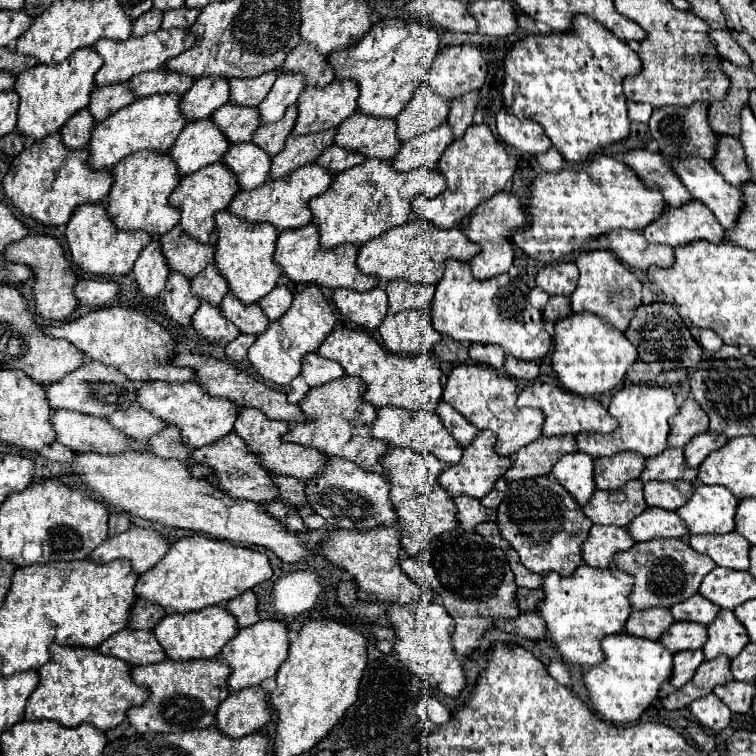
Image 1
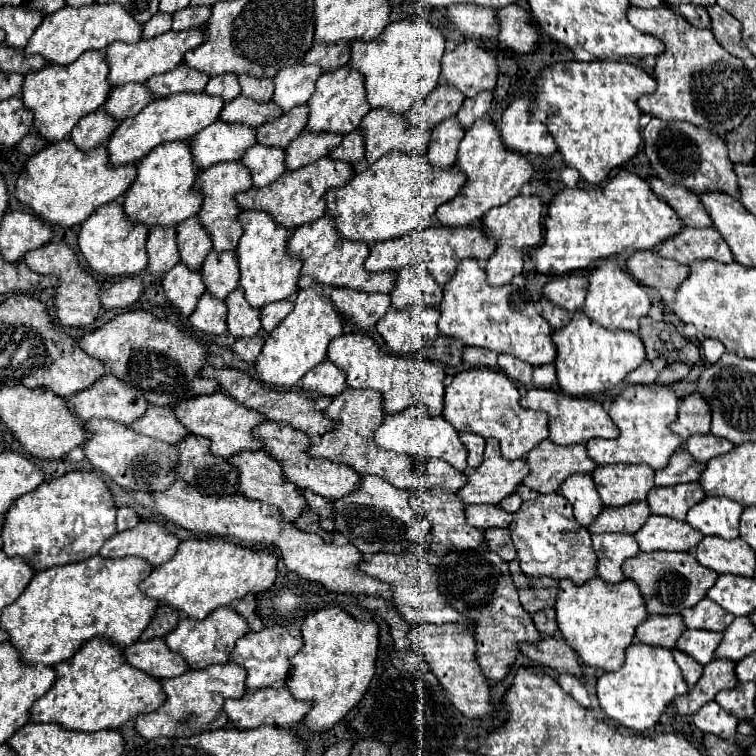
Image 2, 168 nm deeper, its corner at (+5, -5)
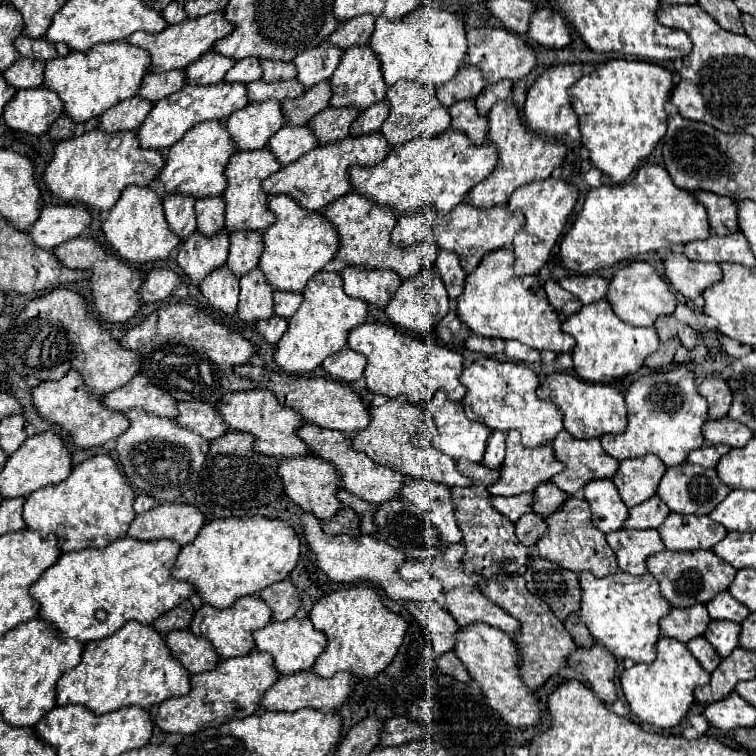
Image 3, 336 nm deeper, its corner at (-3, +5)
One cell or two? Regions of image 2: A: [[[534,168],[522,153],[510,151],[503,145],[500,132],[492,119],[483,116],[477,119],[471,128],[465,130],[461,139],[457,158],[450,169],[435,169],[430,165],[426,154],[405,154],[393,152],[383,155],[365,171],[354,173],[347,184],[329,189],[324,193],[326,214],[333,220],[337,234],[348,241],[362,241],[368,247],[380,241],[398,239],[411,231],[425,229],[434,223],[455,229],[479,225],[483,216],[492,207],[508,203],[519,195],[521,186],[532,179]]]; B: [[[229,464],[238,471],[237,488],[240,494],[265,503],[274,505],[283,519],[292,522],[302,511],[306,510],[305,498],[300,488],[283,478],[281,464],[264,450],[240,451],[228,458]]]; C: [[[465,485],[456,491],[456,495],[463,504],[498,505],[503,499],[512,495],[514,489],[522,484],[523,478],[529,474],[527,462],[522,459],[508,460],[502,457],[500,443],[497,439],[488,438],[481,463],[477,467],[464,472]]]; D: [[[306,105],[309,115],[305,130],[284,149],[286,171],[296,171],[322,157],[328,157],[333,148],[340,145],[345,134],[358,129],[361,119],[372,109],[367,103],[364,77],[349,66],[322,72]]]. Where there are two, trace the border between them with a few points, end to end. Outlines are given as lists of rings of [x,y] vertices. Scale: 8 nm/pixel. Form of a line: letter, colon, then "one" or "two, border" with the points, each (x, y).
A: two, border (454, 166), (463, 173), (464, 182), (456, 194), (435, 209), (435, 222)
B: one
C: one
D: two, border (305, 130), (311, 132), (340, 132), (343, 135)

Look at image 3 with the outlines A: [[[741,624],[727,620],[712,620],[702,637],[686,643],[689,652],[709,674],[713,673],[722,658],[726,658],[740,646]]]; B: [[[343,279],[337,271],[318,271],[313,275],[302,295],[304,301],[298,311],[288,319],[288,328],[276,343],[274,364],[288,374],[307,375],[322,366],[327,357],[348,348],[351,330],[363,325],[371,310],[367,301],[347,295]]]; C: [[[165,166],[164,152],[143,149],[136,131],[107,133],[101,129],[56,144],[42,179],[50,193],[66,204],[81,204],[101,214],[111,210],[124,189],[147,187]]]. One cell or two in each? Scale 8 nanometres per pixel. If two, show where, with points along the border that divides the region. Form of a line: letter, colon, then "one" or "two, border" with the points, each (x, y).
A: two, border (704, 636), (712, 647), (721, 658)
B: one
C: one

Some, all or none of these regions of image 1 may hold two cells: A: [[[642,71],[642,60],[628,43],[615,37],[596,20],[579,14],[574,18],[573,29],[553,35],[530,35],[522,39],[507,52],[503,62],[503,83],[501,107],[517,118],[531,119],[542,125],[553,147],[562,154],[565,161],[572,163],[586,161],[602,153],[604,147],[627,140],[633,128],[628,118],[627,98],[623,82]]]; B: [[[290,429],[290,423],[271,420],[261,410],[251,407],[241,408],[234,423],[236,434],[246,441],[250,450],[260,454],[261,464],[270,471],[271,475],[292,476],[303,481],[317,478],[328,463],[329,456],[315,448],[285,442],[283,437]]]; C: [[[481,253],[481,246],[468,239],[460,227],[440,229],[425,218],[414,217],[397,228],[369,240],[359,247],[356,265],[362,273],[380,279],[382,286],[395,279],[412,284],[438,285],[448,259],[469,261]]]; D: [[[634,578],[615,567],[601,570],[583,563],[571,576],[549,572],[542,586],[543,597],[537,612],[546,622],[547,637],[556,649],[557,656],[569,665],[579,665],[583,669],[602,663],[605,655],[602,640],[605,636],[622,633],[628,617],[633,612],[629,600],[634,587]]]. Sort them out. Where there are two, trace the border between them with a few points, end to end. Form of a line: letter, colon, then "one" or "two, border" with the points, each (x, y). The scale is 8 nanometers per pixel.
A: one
B: one
C: one
D: one

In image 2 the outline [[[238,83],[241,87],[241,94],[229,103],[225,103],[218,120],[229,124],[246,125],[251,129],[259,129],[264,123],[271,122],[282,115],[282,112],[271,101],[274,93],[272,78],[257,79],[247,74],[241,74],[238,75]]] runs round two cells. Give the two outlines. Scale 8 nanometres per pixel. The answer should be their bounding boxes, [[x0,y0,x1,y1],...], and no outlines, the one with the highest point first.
[[238,74,274,103],[218,95,282,129]]

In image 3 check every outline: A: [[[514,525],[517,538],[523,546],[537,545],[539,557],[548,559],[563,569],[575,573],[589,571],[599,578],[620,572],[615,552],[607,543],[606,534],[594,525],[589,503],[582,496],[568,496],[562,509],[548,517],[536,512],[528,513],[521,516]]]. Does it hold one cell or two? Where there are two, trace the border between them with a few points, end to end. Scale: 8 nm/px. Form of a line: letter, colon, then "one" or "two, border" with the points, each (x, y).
A: two, border (545, 517), (547, 531), (536, 544)

